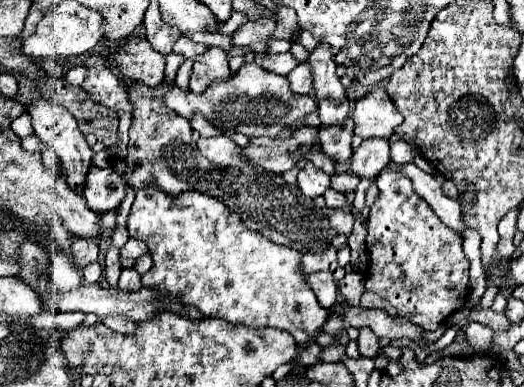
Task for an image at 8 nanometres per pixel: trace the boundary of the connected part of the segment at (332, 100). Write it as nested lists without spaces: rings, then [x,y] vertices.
[[[319,44],[311,52],[307,64],[313,68],[313,76],[315,76],[313,86],[315,86],[315,96],[319,104],[321,124],[325,126],[341,124],[349,114],[349,100],[335,72],[337,64],[333,62],[333,54],[327,48],[327,44]]]

